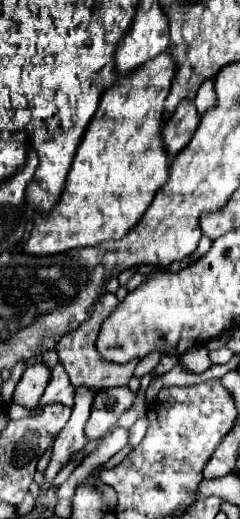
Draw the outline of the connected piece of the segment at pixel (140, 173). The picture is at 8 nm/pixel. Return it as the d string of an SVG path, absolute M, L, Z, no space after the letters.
M166 49L156 59L148 61L148 65L140 65L140 69L134 69L134 73L120 75L102 93L100 105L92 121L88 123L88 129L72 161L66 187L60 197L62 201L58 201L56 209L46 219L34 215L34 229L24 247L26 253L56 255L76 247L92 247L102 241L120 239L146 213L148 205L156 195L156 189L160 189L170 177L170 155L162 141L162 123L164 123L164 101L172 85L172 77L176 77L176 59L172 57L170 49Z

